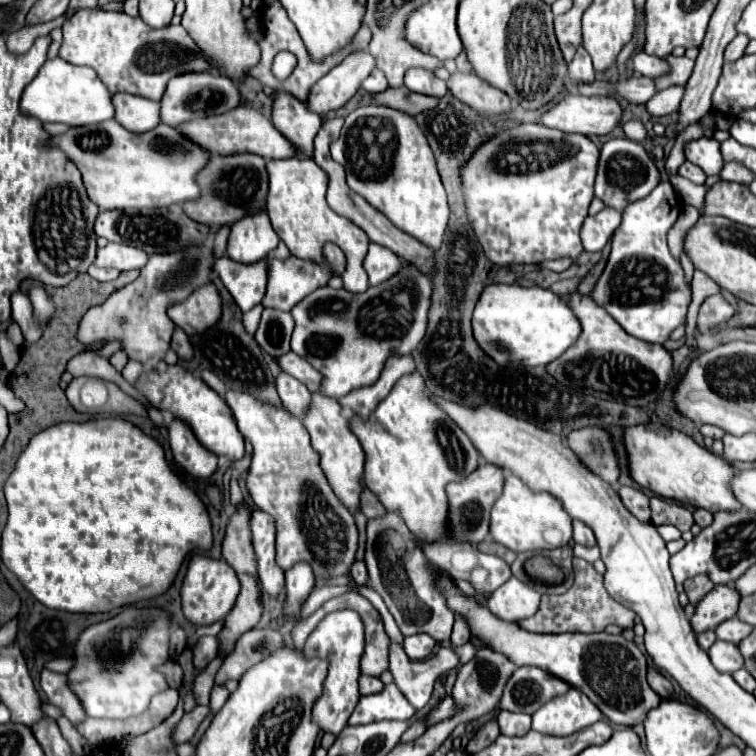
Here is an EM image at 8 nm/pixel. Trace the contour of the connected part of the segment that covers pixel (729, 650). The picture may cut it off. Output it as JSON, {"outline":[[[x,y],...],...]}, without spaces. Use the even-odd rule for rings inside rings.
{"outline":[[[715,641],[707,653],[709,653],[715,669],[721,671],[721,673],[735,673],[737,669],[743,667],[741,653],[739,653],[737,645],[733,645],[733,643]]]}

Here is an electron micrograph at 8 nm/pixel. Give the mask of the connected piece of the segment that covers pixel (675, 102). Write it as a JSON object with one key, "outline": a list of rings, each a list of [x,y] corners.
{"outline":[[[669,87],[669,91],[661,91],[661,95],[653,95],[645,103],[647,113],[653,115],[653,117],[663,117],[663,115],[669,115],[669,113],[677,111],[683,91],[685,91],[683,87]]]}

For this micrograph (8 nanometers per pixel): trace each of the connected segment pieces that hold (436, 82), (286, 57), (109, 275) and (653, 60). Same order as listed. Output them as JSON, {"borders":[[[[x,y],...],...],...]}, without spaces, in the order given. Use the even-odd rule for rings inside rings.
{"borders":[[[[413,67],[405,73],[405,87],[431,97],[443,97],[447,93],[445,81],[435,77],[433,71],[427,71],[421,67]]],[[[281,51],[281,53],[275,57],[275,61],[273,61],[273,67],[271,67],[271,69],[273,69],[273,75],[275,75],[277,79],[287,79],[287,77],[291,75],[295,63],[297,63],[297,59],[295,59],[293,53]]],[[[89,267],[89,275],[97,281],[111,281],[111,279],[117,279],[119,277],[119,271],[117,269],[97,269],[97,267]]],[[[641,51],[633,55],[633,69],[645,77],[655,77],[661,75],[661,71],[665,71],[665,61],[659,57],[645,55],[645,51]]]]}

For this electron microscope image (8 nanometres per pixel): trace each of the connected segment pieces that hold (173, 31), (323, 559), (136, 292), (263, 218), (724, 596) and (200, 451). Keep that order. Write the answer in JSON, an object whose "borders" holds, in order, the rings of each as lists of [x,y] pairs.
{"borders":[[[[81,9],[65,21],[59,57],[71,65],[93,67],[113,93],[125,91],[153,101],[161,101],[169,79],[177,75],[201,71],[217,73],[215,61],[205,57],[201,47],[181,25],[149,29],[139,17],[101,9]]],[[[227,391],[225,403],[231,407],[241,435],[253,445],[247,491],[255,507],[275,519],[279,567],[285,571],[297,561],[307,561],[315,577],[345,575],[357,551],[355,519],[333,495],[303,423],[287,409],[265,403],[247,391]]],[[[211,245],[205,247],[189,247],[185,253],[173,253],[173,255],[151,255],[149,263],[141,269],[141,275],[129,283],[129,287],[123,287],[121,291],[115,291],[105,305],[91,307],[81,323],[79,323],[79,341],[81,343],[93,343],[93,341],[113,341],[121,339],[123,349],[127,355],[135,361],[145,363],[147,359],[163,359],[163,355],[169,349],[171,333],[175,323],[167,317],[169,303],[185,299],[193,289],[197,289],[201,283],[209,283],[209,273],[213,265],[213,253]]],[[[265,211],[261,215],[251,215],[235,223],[227,241],[227,255],[237,263],[257,263],[263,261],[279,243],[277,233],[273,231]]],[[[715,585],[695,605],[695,613],[689,617],[693,631],[695,633],[709,631],[709,629],[717,627],[719,623],[727,621],[729,617],[735,615],[737,603],[739,603],[739,595],[737,595],[737,591],[733,591],[733,587],[729,587],[729,585]]],[[[175,419],[169,423],[169,443],[173,451],[173,459],[195,479],[209,479],[217,469],[217,457],[209,455],[185,423],[177,423]]]]}

